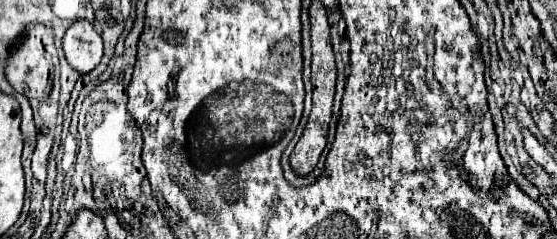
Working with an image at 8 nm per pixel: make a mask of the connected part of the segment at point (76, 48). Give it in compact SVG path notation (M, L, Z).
M76 20L66 30L62 48L68 64L80 74L94 70L102 60L102 38L86 20Z

